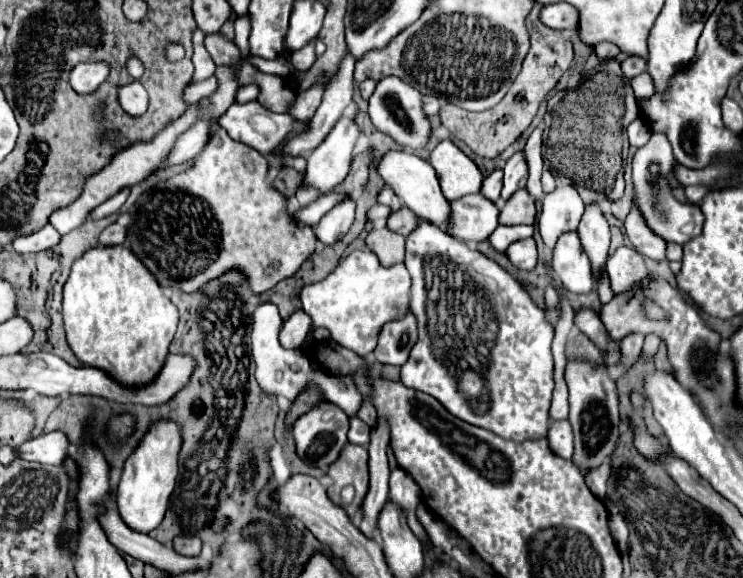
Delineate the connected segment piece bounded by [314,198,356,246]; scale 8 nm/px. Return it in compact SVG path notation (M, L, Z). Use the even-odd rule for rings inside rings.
M346 198L320 220L320 224L316 226L314 232L316 232L316 238L324 246L332 246L350 230L352 222L354 222L354 206L356 206L354 198Z

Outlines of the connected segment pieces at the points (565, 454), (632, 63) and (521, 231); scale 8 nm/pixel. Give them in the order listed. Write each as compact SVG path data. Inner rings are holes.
M560 420L554 422L548 430L548 442L550 448L554 450L554 454L558 454L560 458L570 458L572 456L572 426L568 420Z
M628 56L622 60L622 72L626 78L636 78L647 70L647 61L640 56Z
M498 226L488 240L496 250L504 252L512 242L530 238L532 234L534 234L534 226Z

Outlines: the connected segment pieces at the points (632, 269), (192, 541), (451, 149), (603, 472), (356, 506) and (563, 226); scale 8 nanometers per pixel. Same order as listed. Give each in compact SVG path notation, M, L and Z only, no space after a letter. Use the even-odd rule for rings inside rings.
M620 246L606 262L606 274L610 278L610 288L614 294L626 292L634 282L646 278L646 262L644 258L630 246Z
M178 536L174 542L174 550L182 556L198 556L202 542L196 536Z
M450 140L440 142L430 156L430 164L434 166L442 194L452 202L468 194L476 194L482 188L482 172L478 166Z
M604 462L600 468L586 474L586 484L588 484L588 488L592 490L594 496L604 498L608 478L610 478L610 462Z
M346 444L346 450L342 450L338 462L330 464L328 478L330 478L328 496L338 506L342 502L340 490L344 486L354 486L356 490L354 500L350 504L342 502L342 508L352 518L360 510L360 504L368 492L368 450L358 444Z
M560 184L554 192L542 200L542 212L538 218L538 230L544 244L554 250L562 232L578 228L584 214L584 202L572 184Z

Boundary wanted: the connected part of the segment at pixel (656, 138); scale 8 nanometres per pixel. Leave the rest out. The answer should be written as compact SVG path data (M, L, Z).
M654 132L650 142L642 148L636 150L634 154L634 172L632 172L632 182L634 182L634 204L640 210L646 226L660 236L666 242L676 242L680 246L684 246L688 240L696 238L702 234L702 226L704 226L704 214L700 210L700 206L692 206L692 204L680 204L674 196L672 196L672 186L670 186L670 176L672 170L676 166L674 154L672 154L672 146L666 138L664 132Z

